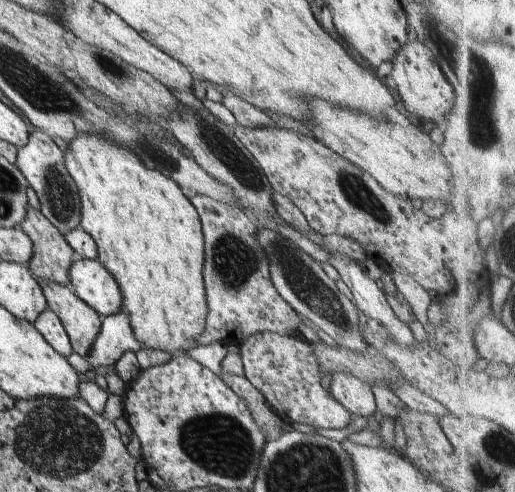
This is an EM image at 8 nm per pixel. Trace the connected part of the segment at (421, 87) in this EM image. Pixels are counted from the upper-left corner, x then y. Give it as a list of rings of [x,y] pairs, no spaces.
[[[407,40],[393,58],[390,76],[396,82],[396,90],[400,94],[402,107],[406,112],[416,114],[422,121],[432,121],[442,125],[452,110],[455,94],[431,50],[418,40],[414,42]]]

